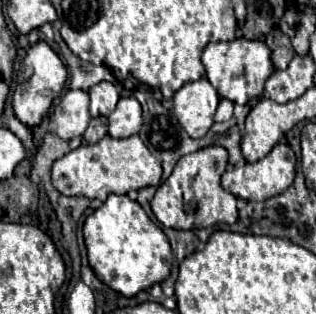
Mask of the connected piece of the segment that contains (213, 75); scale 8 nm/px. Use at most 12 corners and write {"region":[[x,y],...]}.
{"region":[[259,40],[211,42],[206,78],[221,98],[247,104],[273,74]]}

